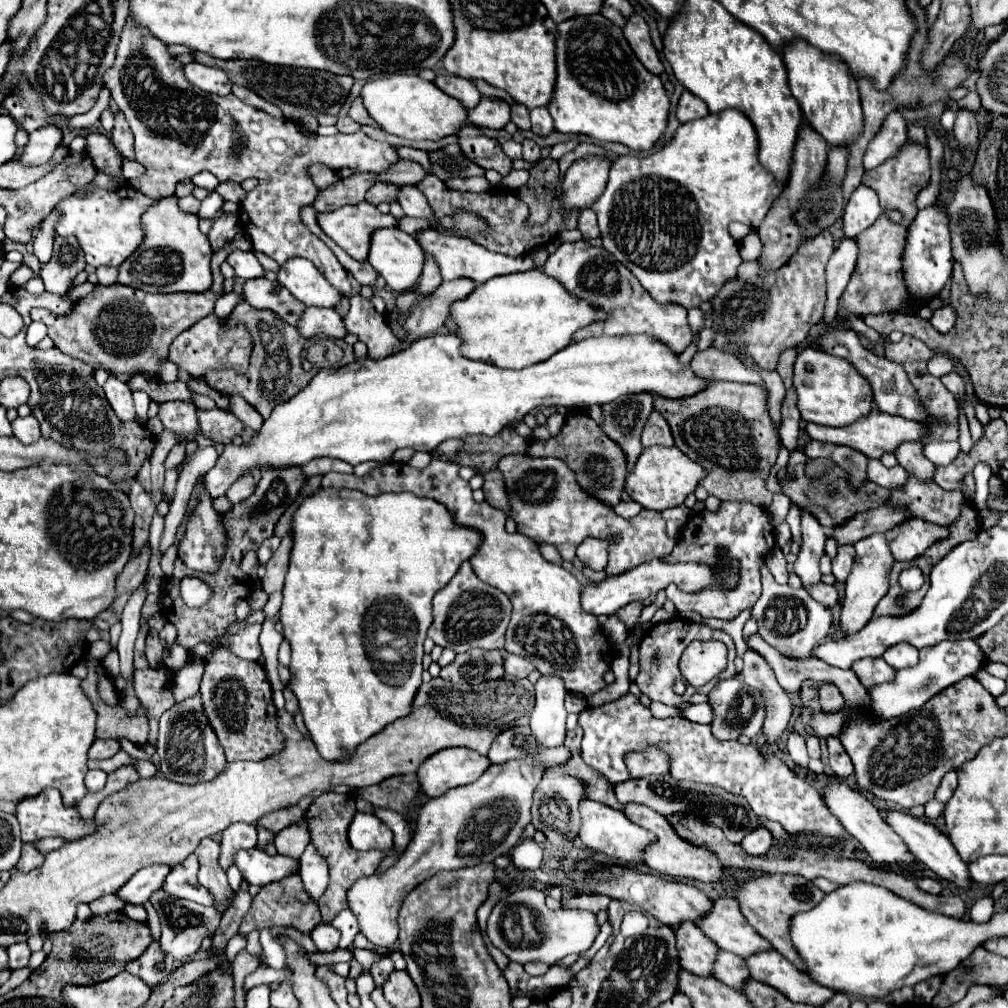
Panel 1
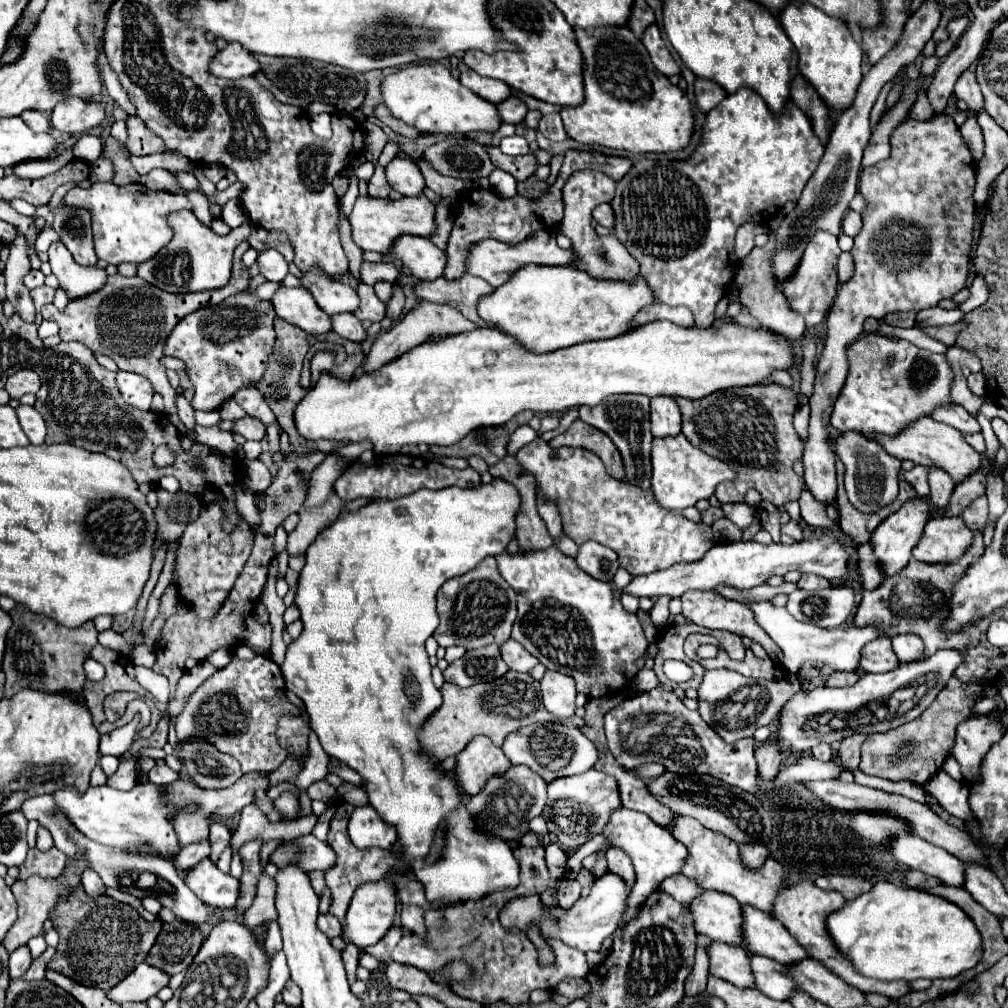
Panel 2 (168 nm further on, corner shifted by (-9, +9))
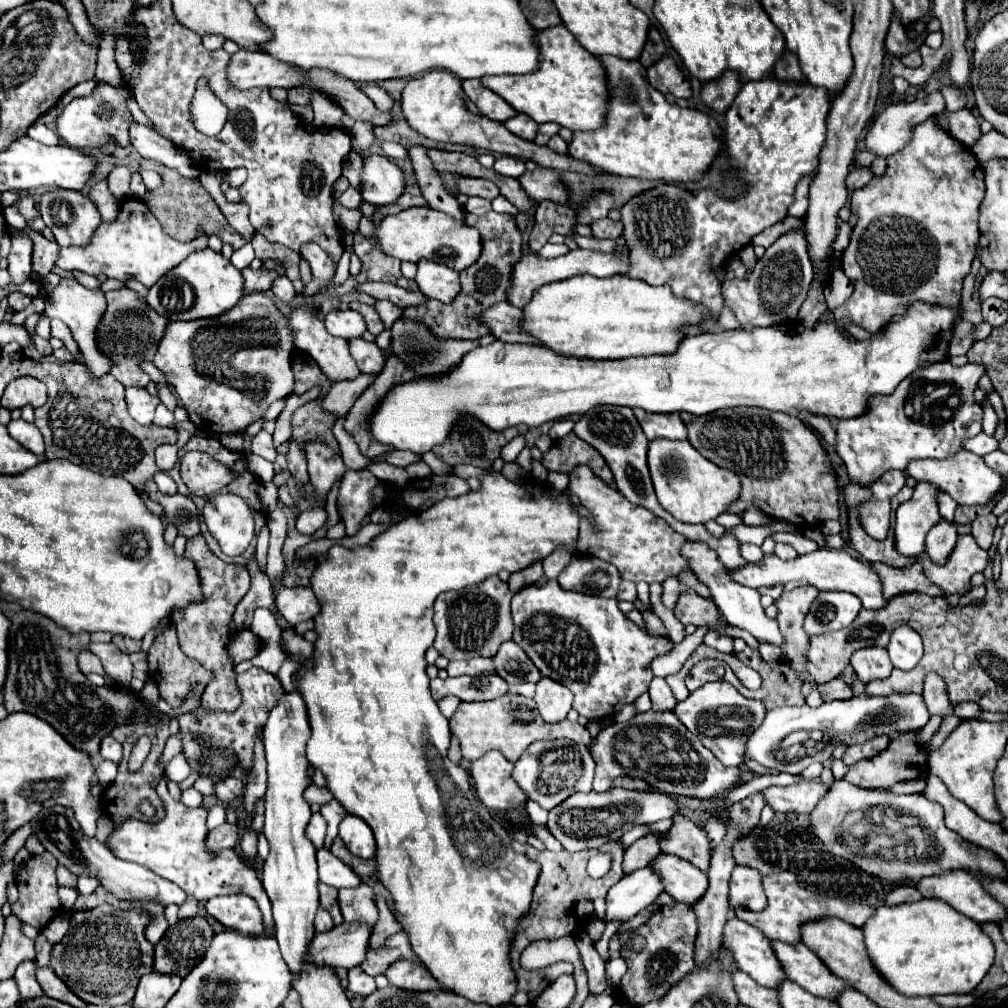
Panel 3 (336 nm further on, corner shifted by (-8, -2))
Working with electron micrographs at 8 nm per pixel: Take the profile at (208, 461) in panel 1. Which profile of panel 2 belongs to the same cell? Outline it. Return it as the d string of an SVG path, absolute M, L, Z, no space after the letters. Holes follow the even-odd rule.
M182 388L176 390L176 392L178 392L178 416L184 422L184 426L188 428L188 434L186 436L196 444L198 440L196 440L196 432L194 432L194 426L196 426L196 422L194 422L194 410L188 404L188 400L182 396Z

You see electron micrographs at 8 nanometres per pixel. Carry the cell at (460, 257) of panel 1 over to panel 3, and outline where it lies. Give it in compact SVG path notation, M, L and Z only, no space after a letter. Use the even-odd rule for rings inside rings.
M573 249L563 257L555 257L555 259L541 259L537 253L529 251L529 255L521 257L521 261L517 263L515 271L513 271L513 287L509 289L509 303L513 303L515 307L525 307L533 293L547 285L547 283L555 283L555 281L563 281L575 275L595 275L595 277L611 277L617 273L629 273L629 251L621 251L621 253L603 253L603 251L585 251L585 249Z

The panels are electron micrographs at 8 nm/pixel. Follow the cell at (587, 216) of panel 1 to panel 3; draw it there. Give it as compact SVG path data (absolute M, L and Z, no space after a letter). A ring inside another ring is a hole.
M609 217L597 219L591 223L593 237L595 239L619 239L623 233L623 223L621 221L611 221Z

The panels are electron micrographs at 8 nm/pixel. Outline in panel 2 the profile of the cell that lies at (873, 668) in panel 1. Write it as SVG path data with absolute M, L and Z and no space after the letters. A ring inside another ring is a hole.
M878 638L878 640L872 640L870 644L866 644L866 648L862 648L862 660L860 660L860 666L866 670L866 672L874 672L874 674L880 674L880 672L890 672L898 666L898 658L892 650L892 644L890 644L890 638Z

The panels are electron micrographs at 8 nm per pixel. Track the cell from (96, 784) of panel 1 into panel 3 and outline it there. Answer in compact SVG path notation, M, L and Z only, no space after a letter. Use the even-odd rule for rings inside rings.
M99 761L95 767L95 775L103 787L109 787L117 777L117 765L113 761Z

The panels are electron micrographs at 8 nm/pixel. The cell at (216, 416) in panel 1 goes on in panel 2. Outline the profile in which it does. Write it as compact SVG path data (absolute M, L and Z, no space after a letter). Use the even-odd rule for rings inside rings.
M244 416L244 418L234 420L232 434L240 434L246 440L262 440L264 434L266 434L266 426L252 416Z

